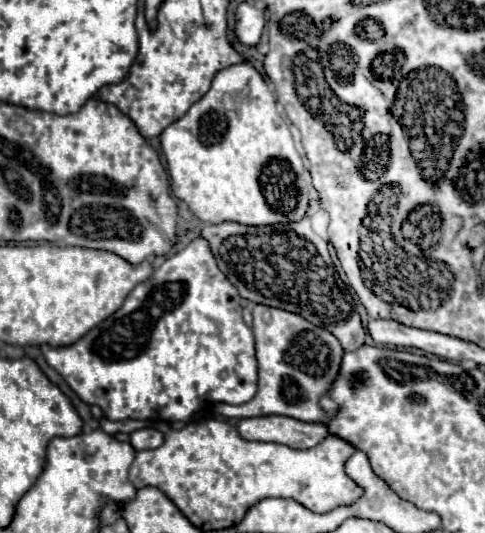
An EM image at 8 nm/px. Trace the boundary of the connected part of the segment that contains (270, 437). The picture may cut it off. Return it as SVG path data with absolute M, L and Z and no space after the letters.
M265 415L241 419L239 435L247 441L271 441L291 449L311 449L317 447L329 431L325 423L305 423L293 417Z

